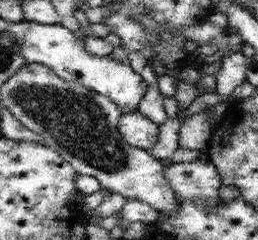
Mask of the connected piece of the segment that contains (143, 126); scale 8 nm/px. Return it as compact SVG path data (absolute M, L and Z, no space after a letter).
M138 110L121 117L119 130L126 141L137 148L150 151L159 143L159 125Z

